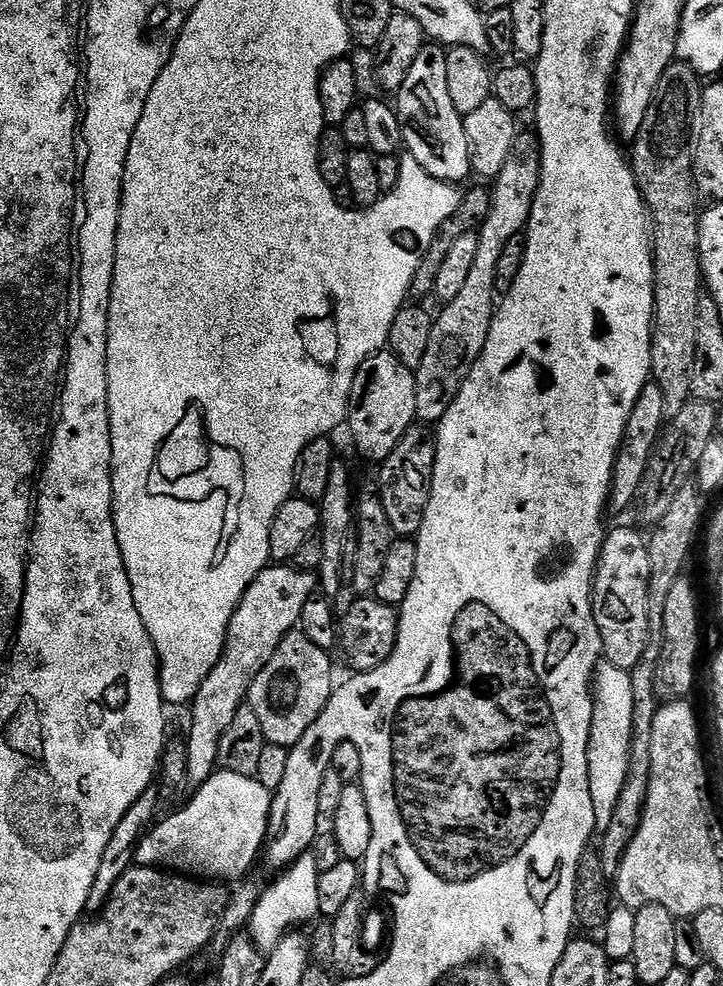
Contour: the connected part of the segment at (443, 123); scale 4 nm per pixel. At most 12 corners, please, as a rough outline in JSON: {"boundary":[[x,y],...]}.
{"boundary":[[420,51],[395,89],[404,148],[426,174],[471,177],[447,51]]}

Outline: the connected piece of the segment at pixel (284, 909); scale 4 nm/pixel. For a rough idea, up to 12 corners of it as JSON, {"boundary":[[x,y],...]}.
{"boundary":[[305,854],[265,887],[250,935],[267,954],[320,916],[318,878]]}

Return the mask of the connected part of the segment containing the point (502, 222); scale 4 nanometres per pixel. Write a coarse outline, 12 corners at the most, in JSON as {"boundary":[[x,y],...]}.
{"boundary":[[521,131],[494,177],[478,254],[435,313],[414,369],[416,420],[435,425],[486,346],[498,258],[527,229],[540,141]]}

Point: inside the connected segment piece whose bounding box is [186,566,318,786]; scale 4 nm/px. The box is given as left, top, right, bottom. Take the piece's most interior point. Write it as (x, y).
(271, 608)

